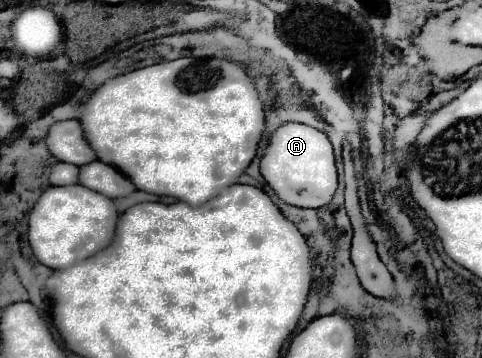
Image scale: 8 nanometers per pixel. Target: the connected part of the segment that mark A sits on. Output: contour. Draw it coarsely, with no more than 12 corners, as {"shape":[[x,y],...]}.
{"shape":[[302,123],[272,133],[260,173],[294,207],[330,203],[332,143]]}

